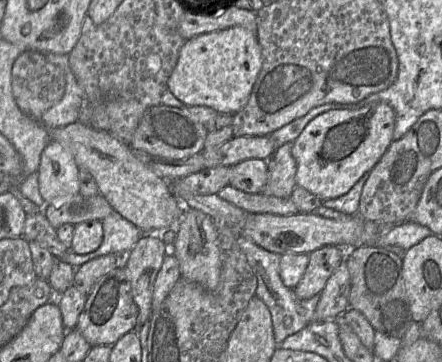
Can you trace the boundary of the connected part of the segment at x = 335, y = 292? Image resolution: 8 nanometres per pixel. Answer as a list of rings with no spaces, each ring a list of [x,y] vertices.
[[[343,261],[327,280],[317,304],[313,321],[339,319],[349,308],[350,274]]]

